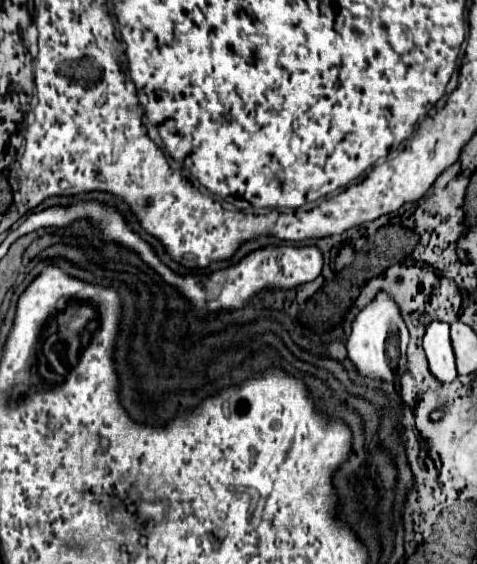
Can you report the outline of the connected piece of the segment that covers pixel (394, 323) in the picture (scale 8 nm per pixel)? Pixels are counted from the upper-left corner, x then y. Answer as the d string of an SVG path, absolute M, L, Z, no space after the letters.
M379 291L373 297L373 301L367 303L355 315L351 323L351 335L347 341L347 353L363 377L391 381L393 377L399 377L407 367L407 359L405 359L407 343L409 343L409 331L401 317L399 305L387 291Z

